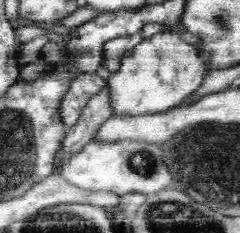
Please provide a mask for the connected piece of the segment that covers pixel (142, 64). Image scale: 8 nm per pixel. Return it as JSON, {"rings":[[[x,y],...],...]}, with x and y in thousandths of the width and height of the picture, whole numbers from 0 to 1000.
{"rings":[[[671,137],[538,215],[508,249],[492,305],[446,348],[458,382],[458,464],[483,498],[579,498],[688,481],[758,451],[808,408],[875,305],[808,193],[758,176],[729,137]]]}

